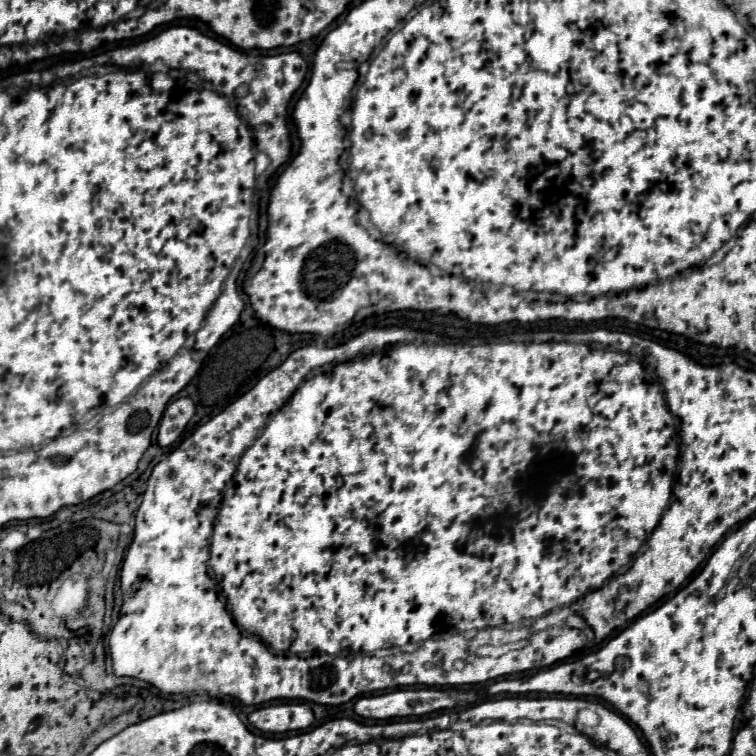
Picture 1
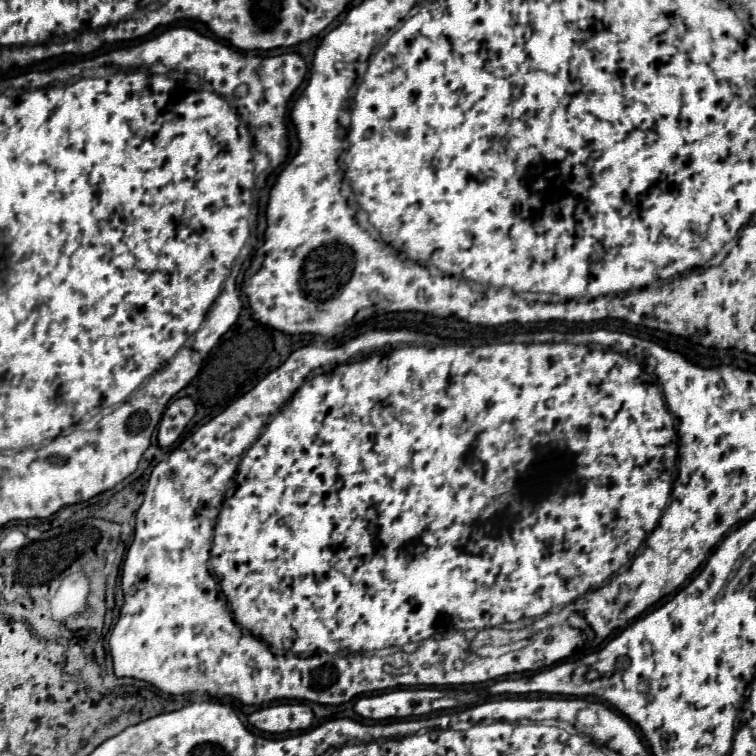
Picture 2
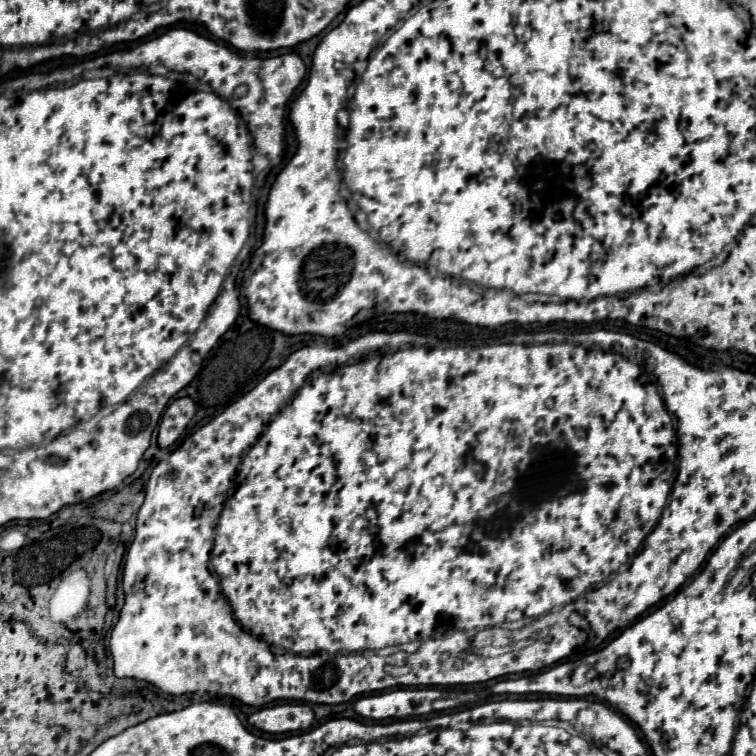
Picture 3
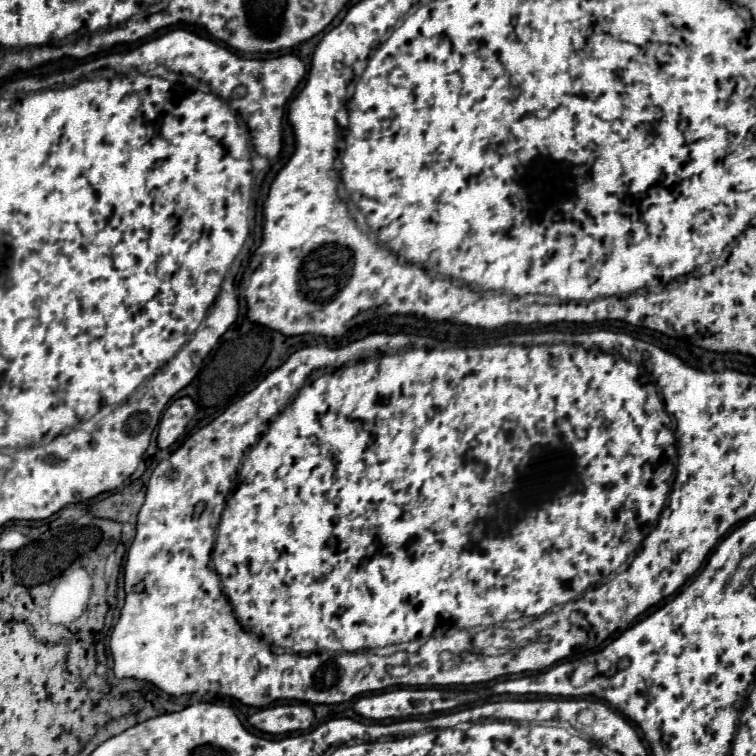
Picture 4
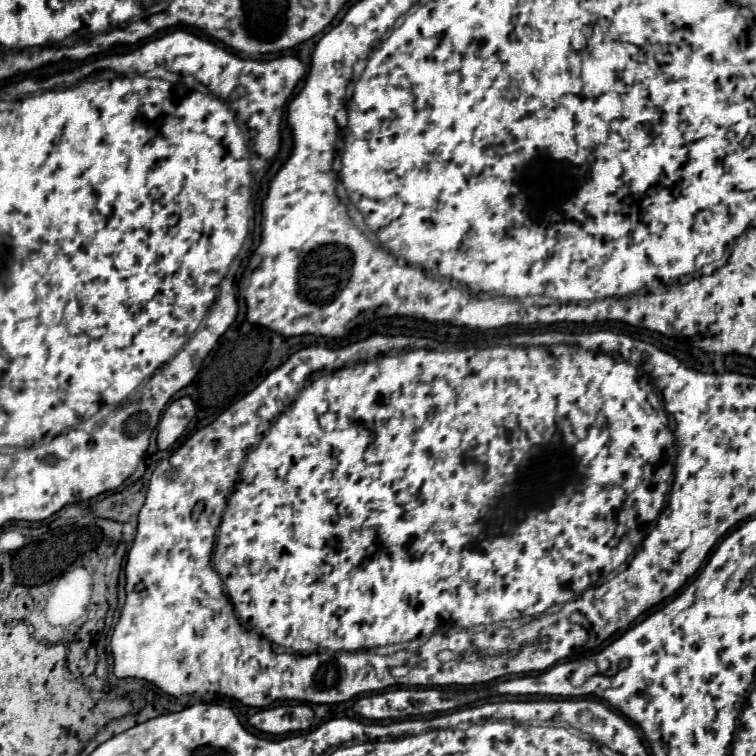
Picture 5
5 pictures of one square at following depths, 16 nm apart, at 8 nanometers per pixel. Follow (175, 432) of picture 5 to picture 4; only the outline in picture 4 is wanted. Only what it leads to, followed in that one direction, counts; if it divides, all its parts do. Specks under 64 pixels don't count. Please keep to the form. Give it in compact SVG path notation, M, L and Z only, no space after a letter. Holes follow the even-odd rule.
M188 396L174 400L166 408L158 424L158 448L160 450L170 448L182 436L194 414L196 414L196 406Z

